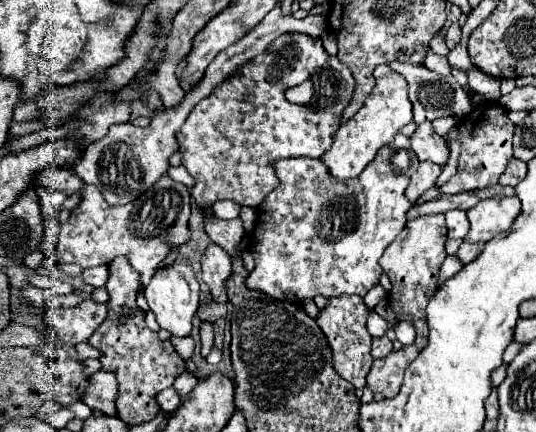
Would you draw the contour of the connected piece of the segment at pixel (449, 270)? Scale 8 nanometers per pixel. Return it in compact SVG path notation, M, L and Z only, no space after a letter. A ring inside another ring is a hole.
M447 256L447 258L445 258L445 262L443 262L443 264L441 264L441 268L439 268L439 288L443 286L443 282L445 282L445 280L449 280L451 276L455 276L459 270L461 270L459 260L457 260L455 256Z

